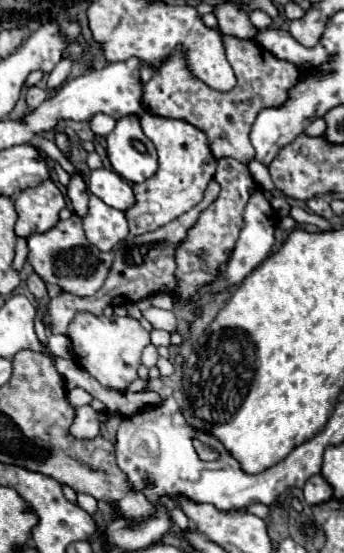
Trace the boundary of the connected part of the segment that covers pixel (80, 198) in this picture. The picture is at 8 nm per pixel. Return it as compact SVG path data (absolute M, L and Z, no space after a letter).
M79 173L71 175L71 181L67 185L67 197L73 203L75 213L83 217L87 213L87 201L89 201L89 197L87 197L87 185L83 183L83 179L81 179Z

